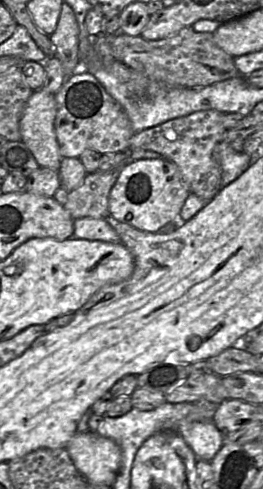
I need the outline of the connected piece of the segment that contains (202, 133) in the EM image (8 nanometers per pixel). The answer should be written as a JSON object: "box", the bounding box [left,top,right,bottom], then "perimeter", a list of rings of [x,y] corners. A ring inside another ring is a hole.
{"box":[129,110,226,202],"perimeter":[[[216,110],[199,111],[134,133],[129,150],[151,150],[170,160],[179,168],[190,193],[209,202],[222,189],[221,167],[214,158],[214,149],[224,141],[226,131],[224,113]]]}

